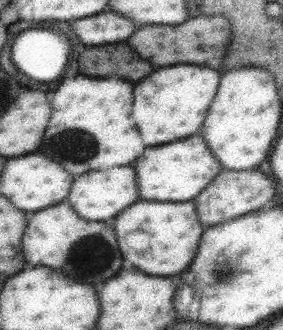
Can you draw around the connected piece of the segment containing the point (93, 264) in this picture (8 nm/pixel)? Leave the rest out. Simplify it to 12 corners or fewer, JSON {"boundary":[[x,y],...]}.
{"boundary":[[67,200],[30,213],[27,263],[103,283],[123,265],[113,227]]}

